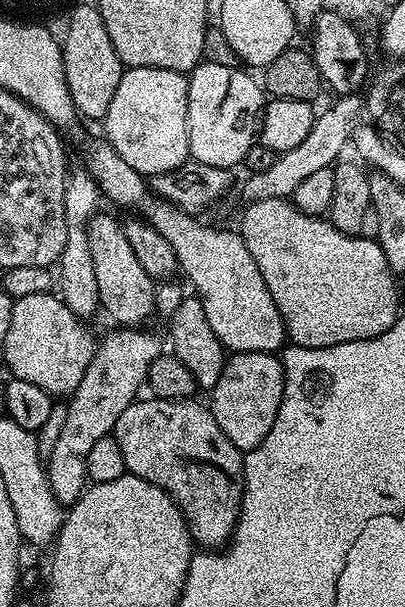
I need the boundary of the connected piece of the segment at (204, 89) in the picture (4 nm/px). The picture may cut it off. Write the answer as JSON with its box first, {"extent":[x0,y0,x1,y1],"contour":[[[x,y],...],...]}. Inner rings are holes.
{"extent":[187,62,263,169],"contour":[[[200,62],[192,71],[188,72],[187,78],[189,80],[189,92],[187,93],[187,129],[189,130],[189,154],[192,162],[202,163],[203,165],[215,165],[216,167],[224,167],[226,169],[233,169],[233,166],[244,164],[245,154],[247,149],[251,149],[255,142],[255,136],[259,131],[259,116],[263,110],[263,87],[260,82],[257,83],[248,75],[248,70],[242,69],[240,66],[228,67],[227,65],[215,65],[214,63]]]}

